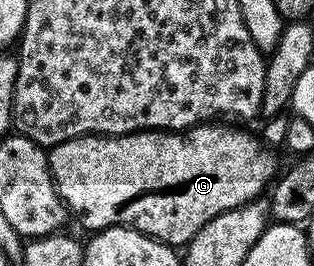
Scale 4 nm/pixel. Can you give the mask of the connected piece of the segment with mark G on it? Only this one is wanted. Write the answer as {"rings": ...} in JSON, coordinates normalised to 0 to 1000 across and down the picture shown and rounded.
{"rings":[[[717,459],[634,462],[631,474],[602,477],[592,492],[436,492],[417,508],[258,508],[156,556],[159,650],[191,741],[210,759],[213,797],[232,820],[239,808],[277,853],[277,872],[309,876],[338,853],[417,853],[427,868],[506,898],[513,914],[538,914],[557,936],[580,936],[611,891],[624,891],[624,876],[637,876],[637,861],[650,861],[650,846],[662,846],[662,831],[675,831],[675,816],[774,778],[783,763],[806,763],[838,729],[834,714],[847,699],[850,714],[876,684],[892,643],[892,624],[885,628],[882,605],[873,602],[876,571],[818,504],[809,511],[803,496],[768,492],[758,477],[717,477],[707,462]]]}

